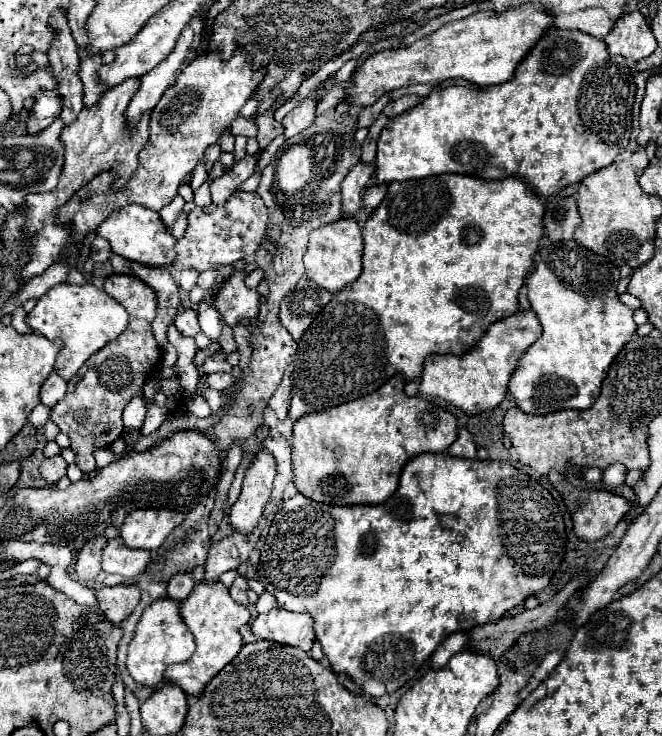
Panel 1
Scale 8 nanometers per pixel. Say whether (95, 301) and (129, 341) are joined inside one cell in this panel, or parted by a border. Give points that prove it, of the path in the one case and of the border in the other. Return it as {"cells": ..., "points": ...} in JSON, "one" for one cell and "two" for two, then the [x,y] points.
{"cells":"two","points":[[107,345],[107,343],[114,341],[119,335],[127,331],[129,320],[128,311],[123,306],[120,306],[120,303],[115,301],[102,286]]}

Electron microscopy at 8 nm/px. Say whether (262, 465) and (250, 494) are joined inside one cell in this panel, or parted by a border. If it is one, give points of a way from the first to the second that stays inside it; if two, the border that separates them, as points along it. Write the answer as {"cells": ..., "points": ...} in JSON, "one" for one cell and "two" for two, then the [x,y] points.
{"cells":"one","points":[[259,480]]}

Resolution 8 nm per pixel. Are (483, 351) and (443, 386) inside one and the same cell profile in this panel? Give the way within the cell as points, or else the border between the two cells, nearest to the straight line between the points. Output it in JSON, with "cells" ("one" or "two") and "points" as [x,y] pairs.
{"cells":"one","points":[[476,374],[454,381],[443,385]]}

